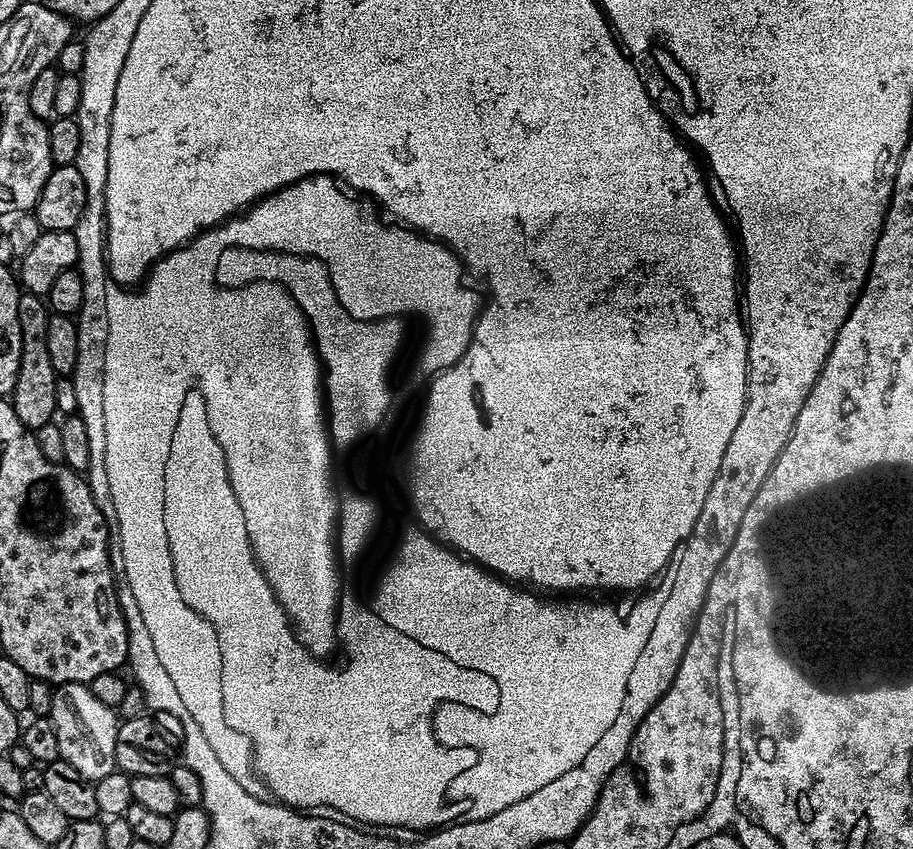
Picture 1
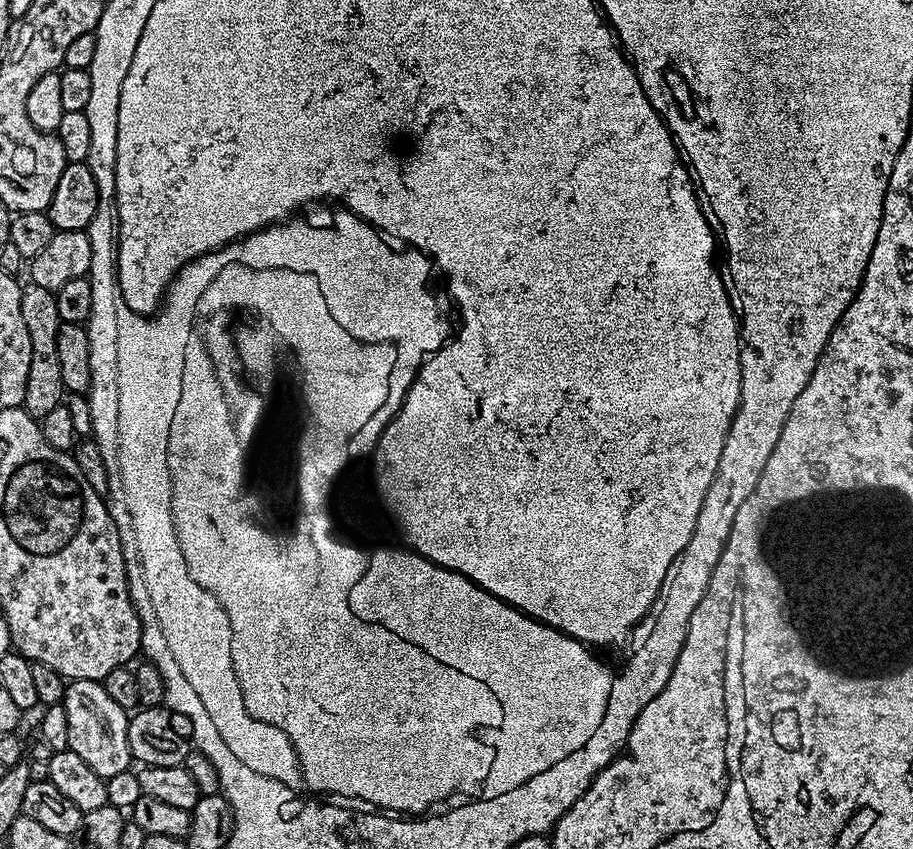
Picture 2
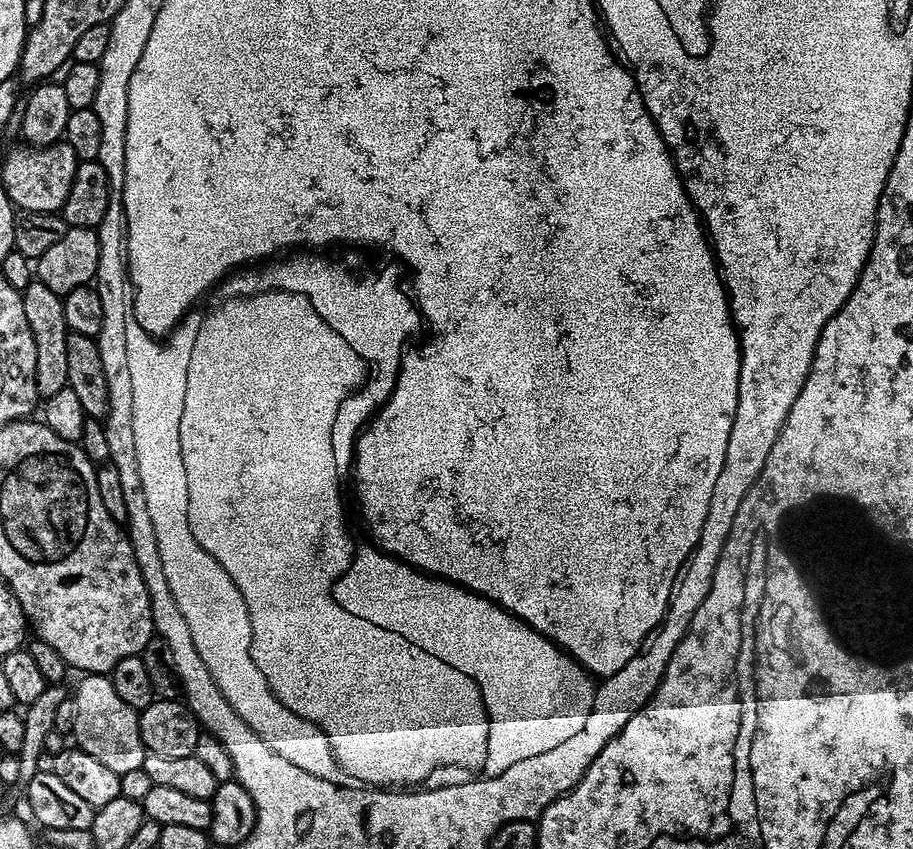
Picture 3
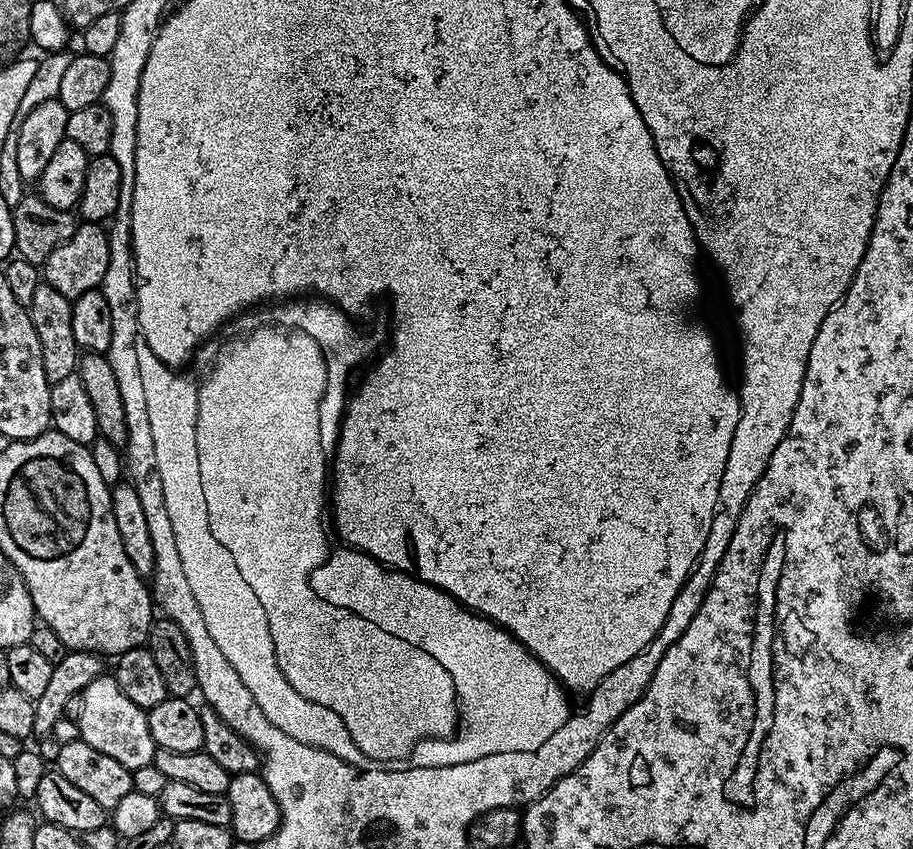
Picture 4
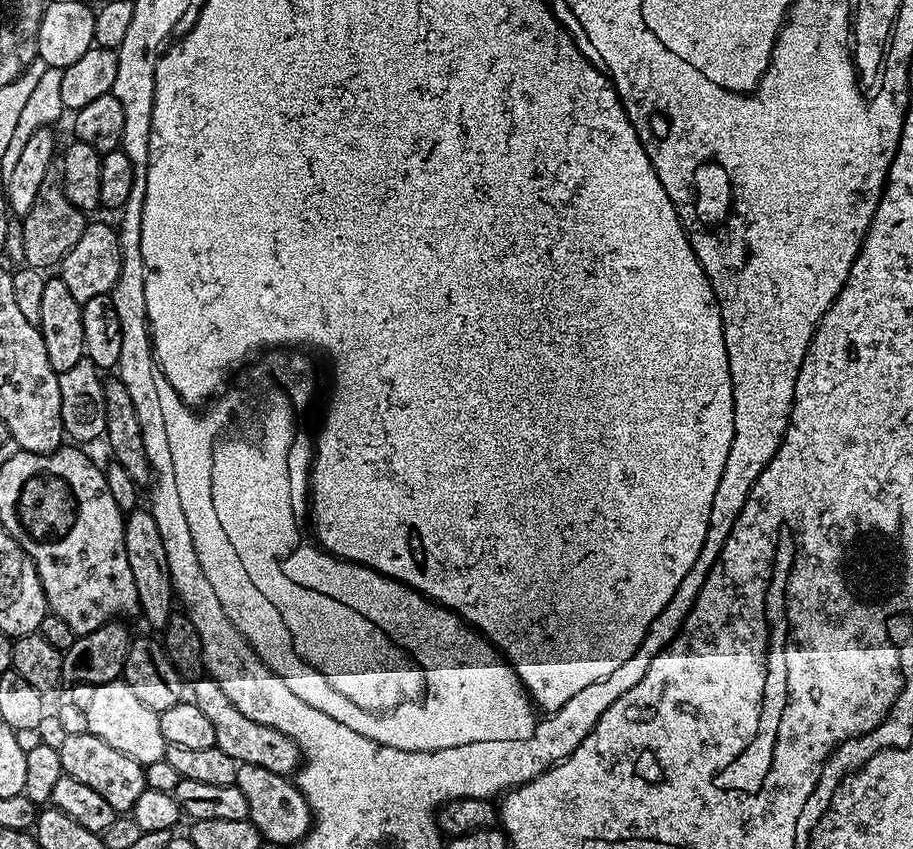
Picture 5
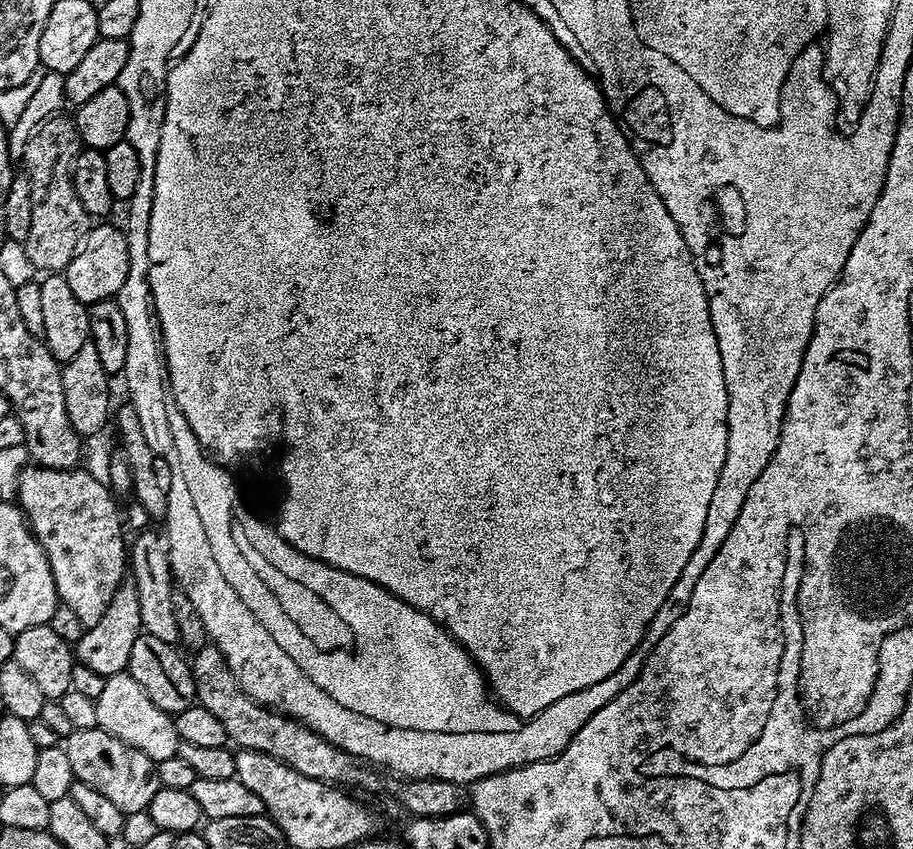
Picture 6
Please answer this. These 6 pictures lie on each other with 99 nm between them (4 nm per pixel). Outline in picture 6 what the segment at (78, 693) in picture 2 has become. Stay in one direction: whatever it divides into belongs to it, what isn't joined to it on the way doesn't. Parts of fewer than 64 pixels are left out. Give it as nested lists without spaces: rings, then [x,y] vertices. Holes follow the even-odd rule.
[[[127,671],[105,679],[102,694],[98,694],[95,704],[98,727],[114,734],[114,738],[122,738],[122,742],[142,750],[142,754],[157,762],[176,755],[176,748],[182,741],[176,733],[175,719],[158,706],[154,706],[146,690],[142,690],[142,686],[138,686],[138,682],[134,682],[134,678],[129,676]]]

